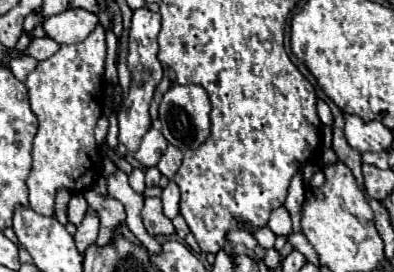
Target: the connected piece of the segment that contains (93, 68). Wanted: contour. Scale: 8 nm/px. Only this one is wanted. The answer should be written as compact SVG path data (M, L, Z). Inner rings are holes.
M101 24L95 26L95 30L79 44L59 44L59 50L37 64L37 68L27 76L27 96L33 114L37 116L39 128L33 140L33 168L27 178L27 190L29 190L29 206L43 216L55 216L55 194L57 190L69 190L71 194L81 194L83 190L91 188L99 176L103 176L103 152L95 142L93 128L95 122L103 114L101 96L105 90L105 28Z

